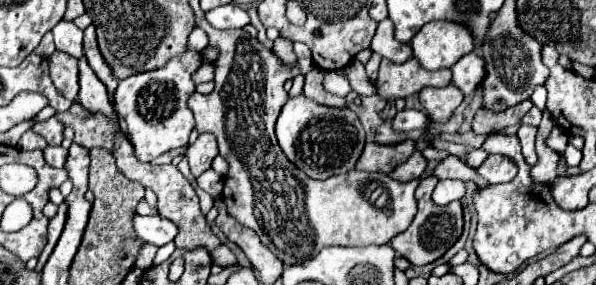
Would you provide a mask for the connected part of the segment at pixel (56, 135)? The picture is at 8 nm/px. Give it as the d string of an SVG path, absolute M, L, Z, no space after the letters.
M55 116L41 124L35 124L31 130L37 132L39 136L43 136L51 146L59 146L63 140L63 124Z

